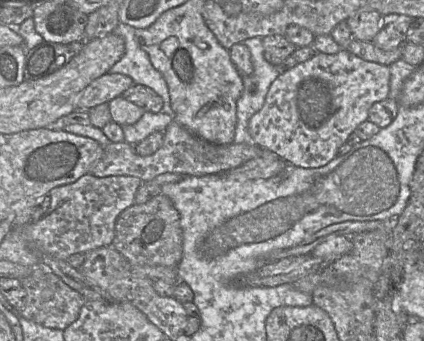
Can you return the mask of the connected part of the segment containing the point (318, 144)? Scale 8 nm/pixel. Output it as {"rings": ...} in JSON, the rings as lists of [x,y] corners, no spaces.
{"rings":[[[342,48],[336,54],[316,53],[311,59],[302,62],[288,71],[279,74],[279,76],[271,84],[267,93],[265,103],[261,110],[256,112],[249,120],[249,134],[254,140],[255,145],[268,149],[276,153],[279,157],[287,162],[302,168],[318,168],[326,165],[338,155],[339,147],[347,142],[350,134],[357,128],[359,124],[368,120],[369,110],[371,106],[379,101],[385,100],[389,96],[390,90],[390,68],[387,65],[366,61],[352,54],[345,48]]]}

